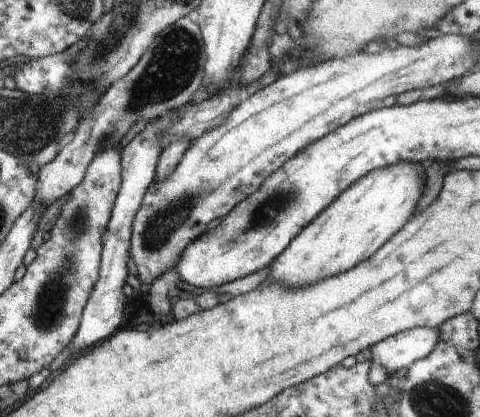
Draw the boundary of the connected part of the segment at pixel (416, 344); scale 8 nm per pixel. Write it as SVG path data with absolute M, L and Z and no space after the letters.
M417 327L408 331L403 331L378 342L372 347L371 362L384 366L388 374L401 370L402 368L410 368L412 364L416 363L419 359L424 359L428 356L439 341L440 336L438 328Z

